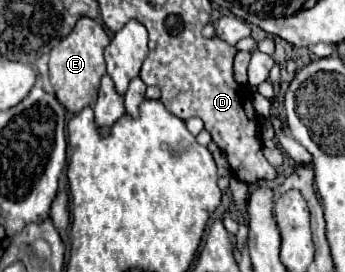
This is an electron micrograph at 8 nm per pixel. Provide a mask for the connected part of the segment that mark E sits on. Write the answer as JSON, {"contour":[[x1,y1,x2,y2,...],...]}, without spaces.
{"contour":[[80,18,74,26,74,30,60,40,56,48,50,50,50,82,54,86,56,98,60,104,72,112,78,114,86,106,96,104,98,88,100,88,100,78,106,74,106,64,104,64,104,48,110,44,108,34,104,32,102,24,94,18]]}

